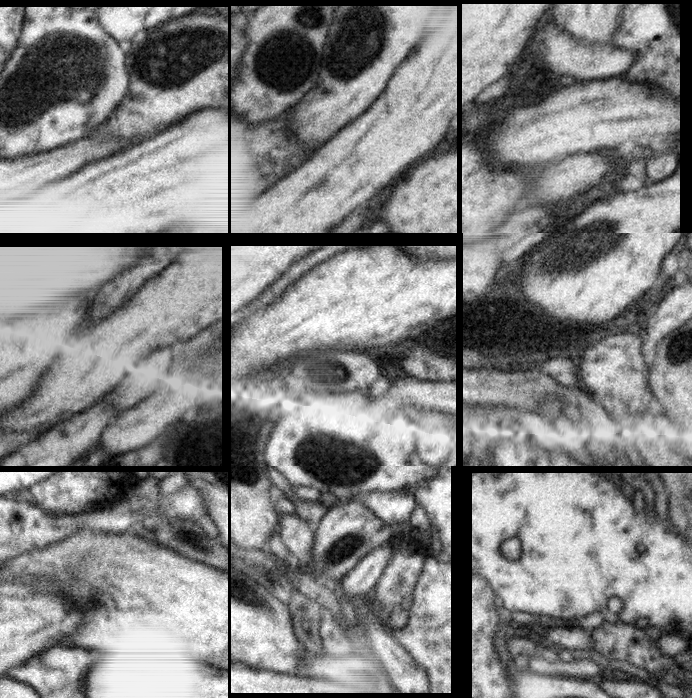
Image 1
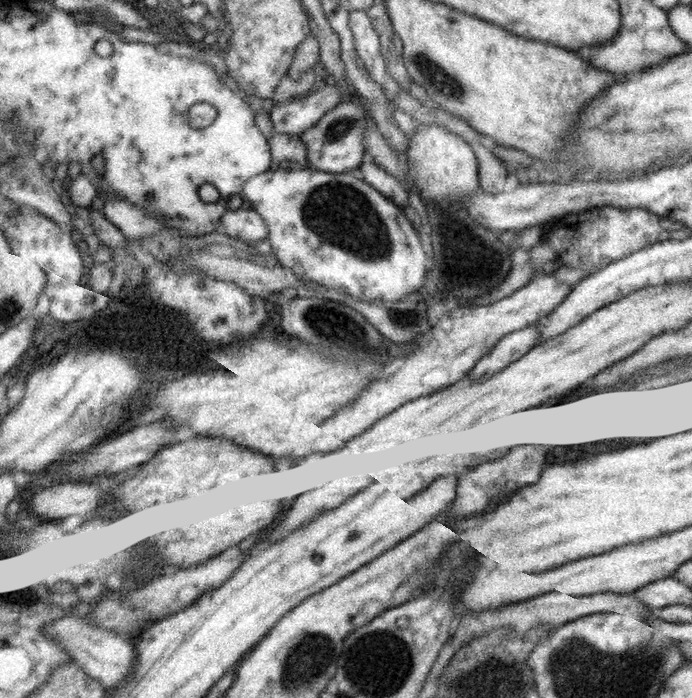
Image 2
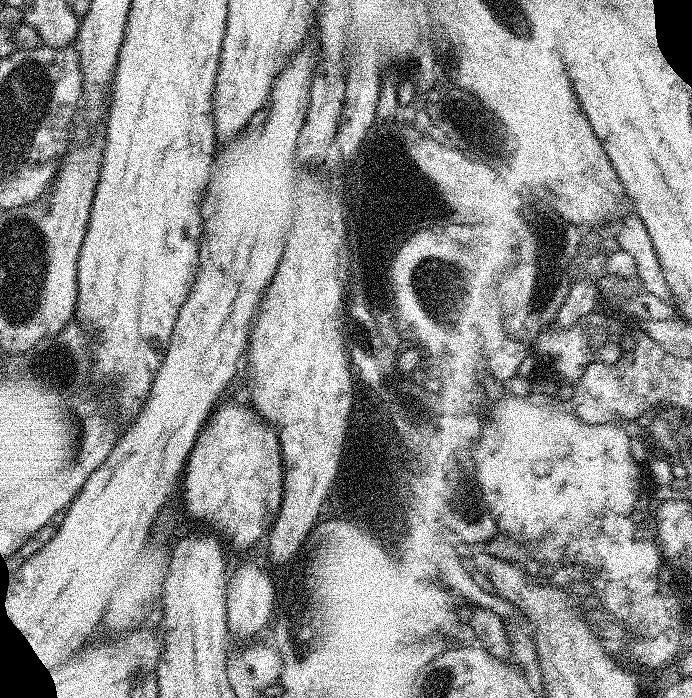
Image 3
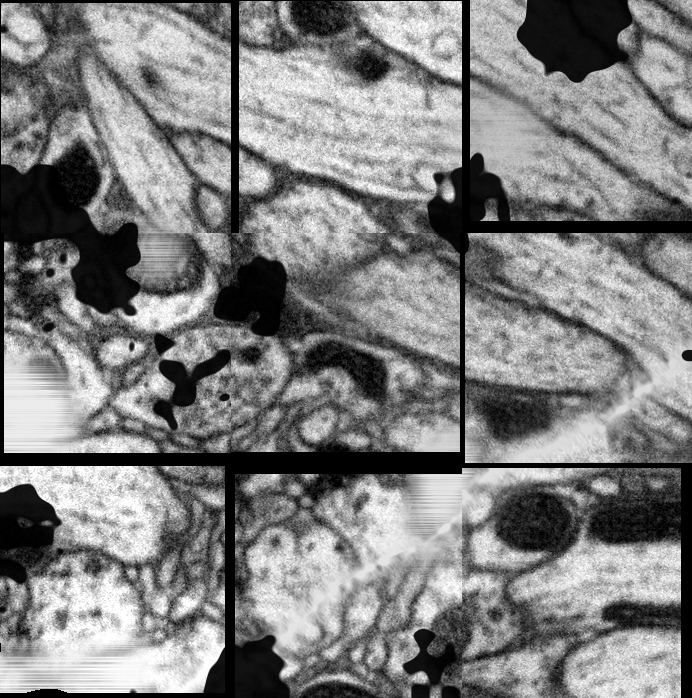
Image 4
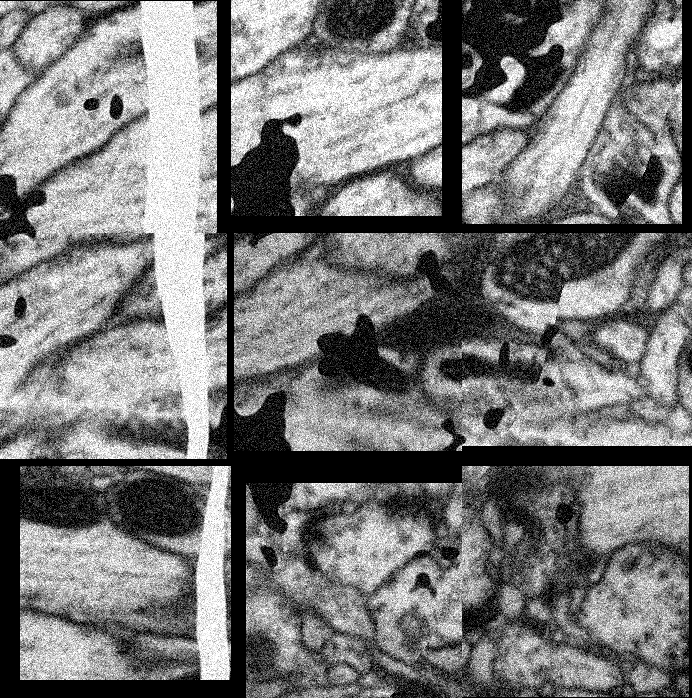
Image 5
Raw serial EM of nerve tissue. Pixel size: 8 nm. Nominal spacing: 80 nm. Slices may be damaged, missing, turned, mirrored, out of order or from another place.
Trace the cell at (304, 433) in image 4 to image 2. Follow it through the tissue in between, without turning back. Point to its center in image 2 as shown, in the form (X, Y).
(245, 224)

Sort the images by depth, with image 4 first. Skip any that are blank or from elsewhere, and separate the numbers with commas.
4, 5, 3, 1, 2

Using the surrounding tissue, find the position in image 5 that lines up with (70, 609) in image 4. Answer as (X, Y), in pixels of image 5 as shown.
(650, 609)

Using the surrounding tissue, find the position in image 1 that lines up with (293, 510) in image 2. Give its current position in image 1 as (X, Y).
(387, 204)

